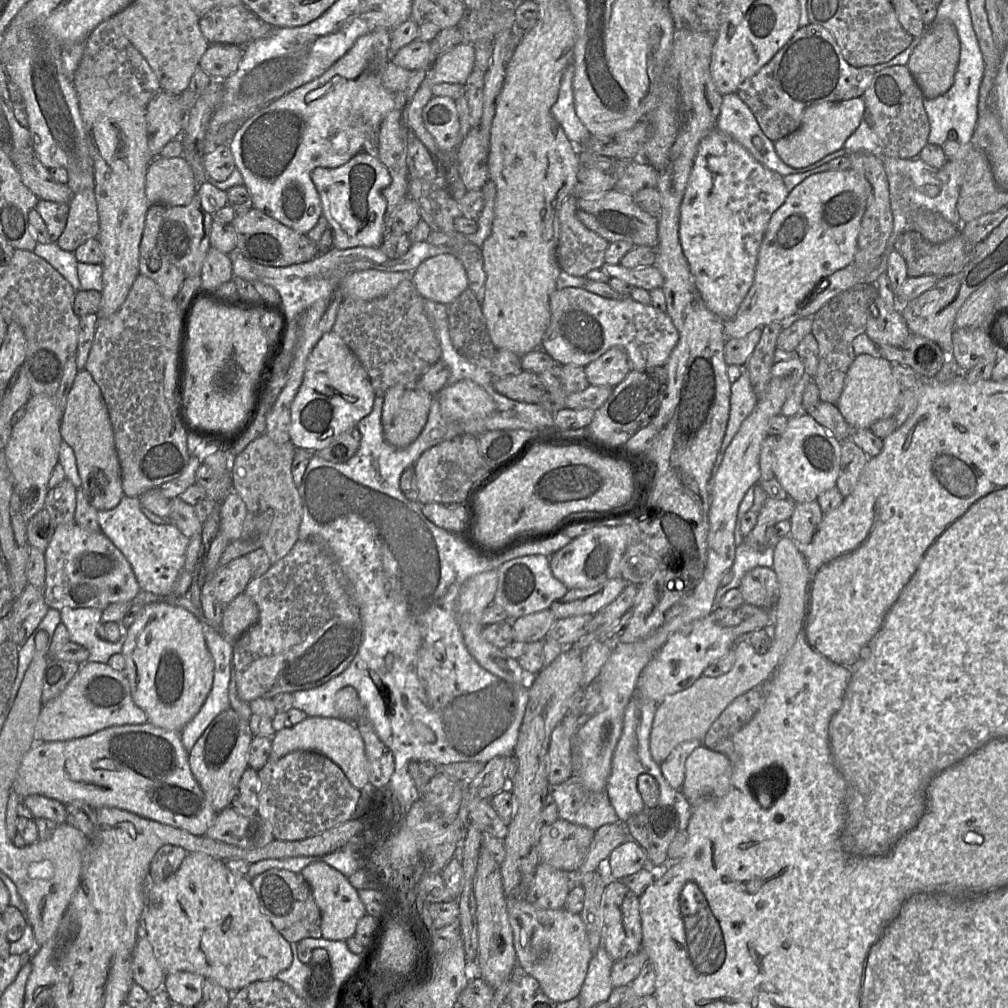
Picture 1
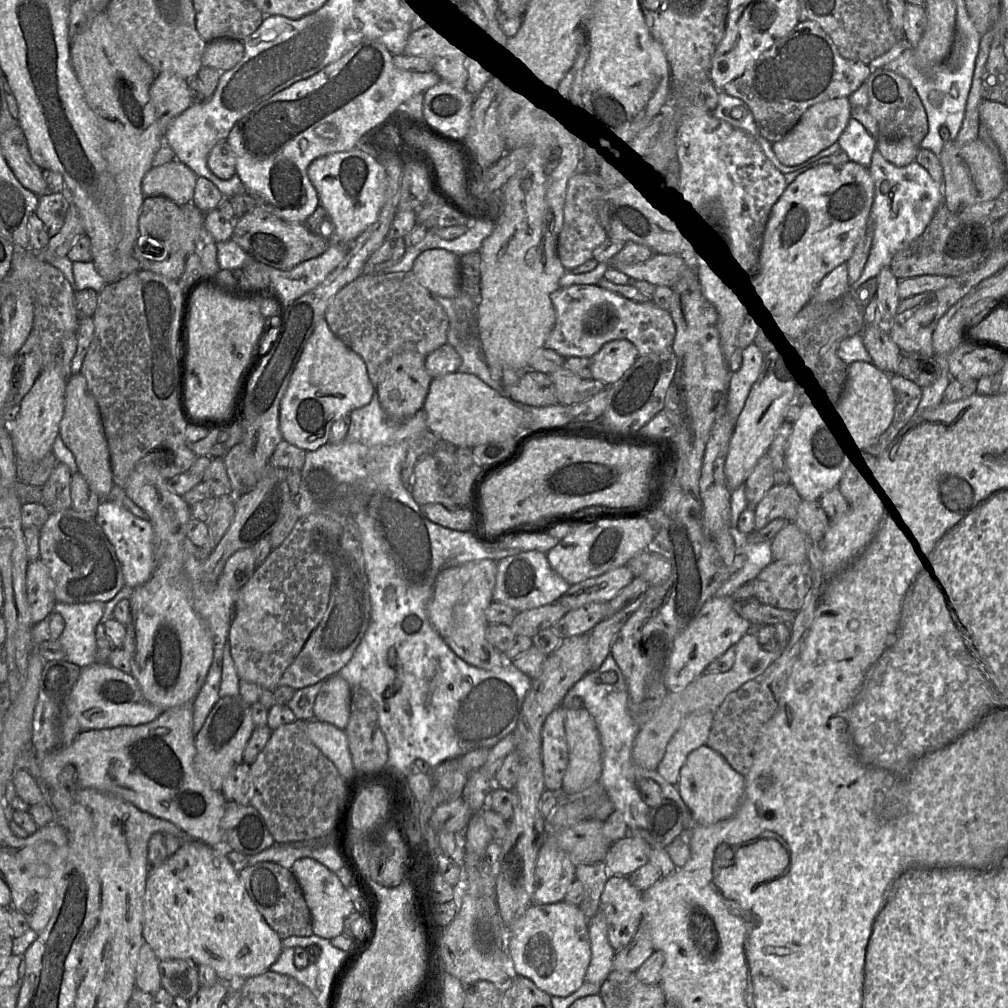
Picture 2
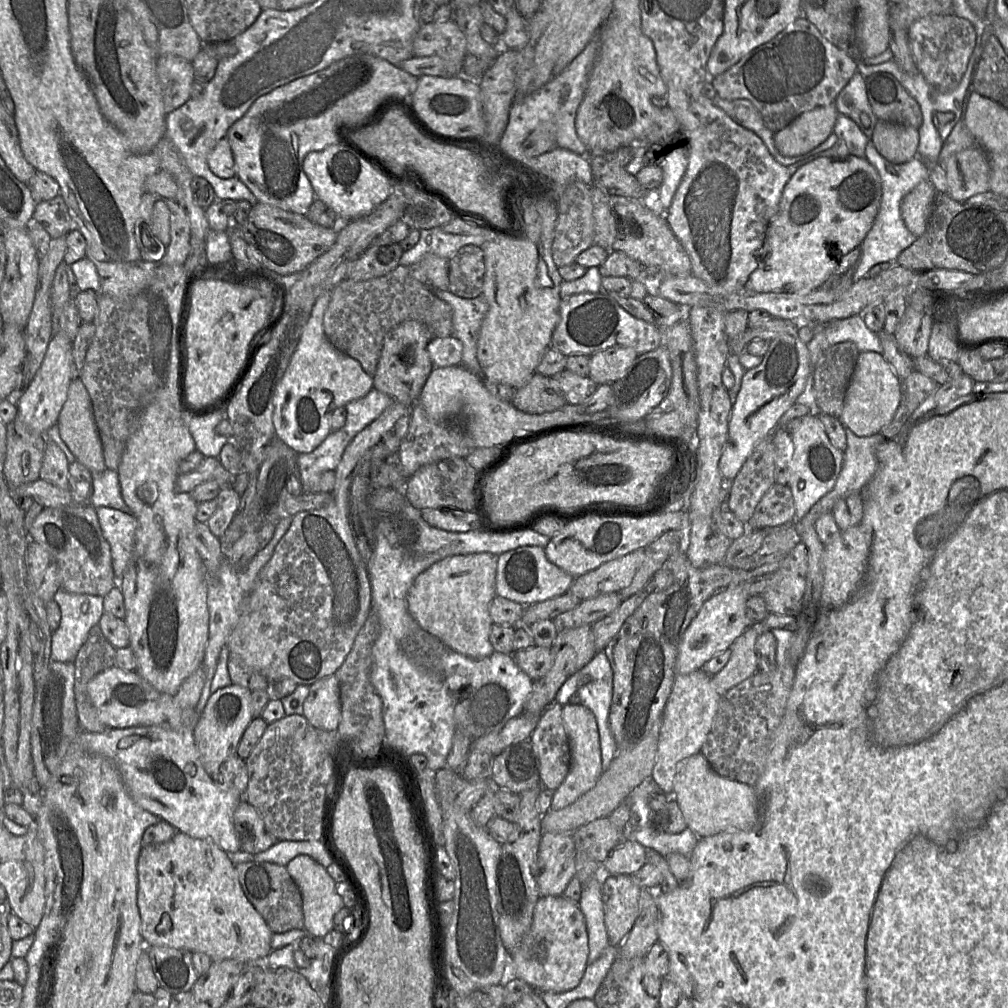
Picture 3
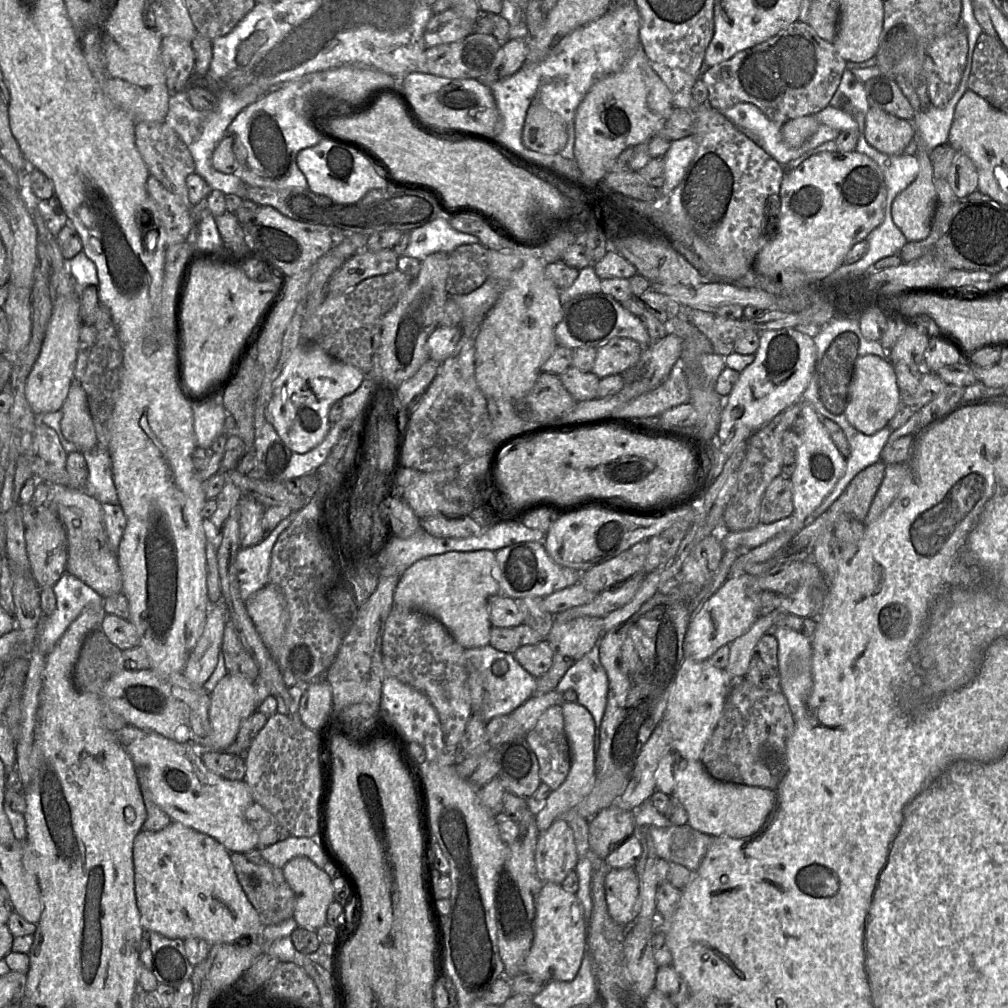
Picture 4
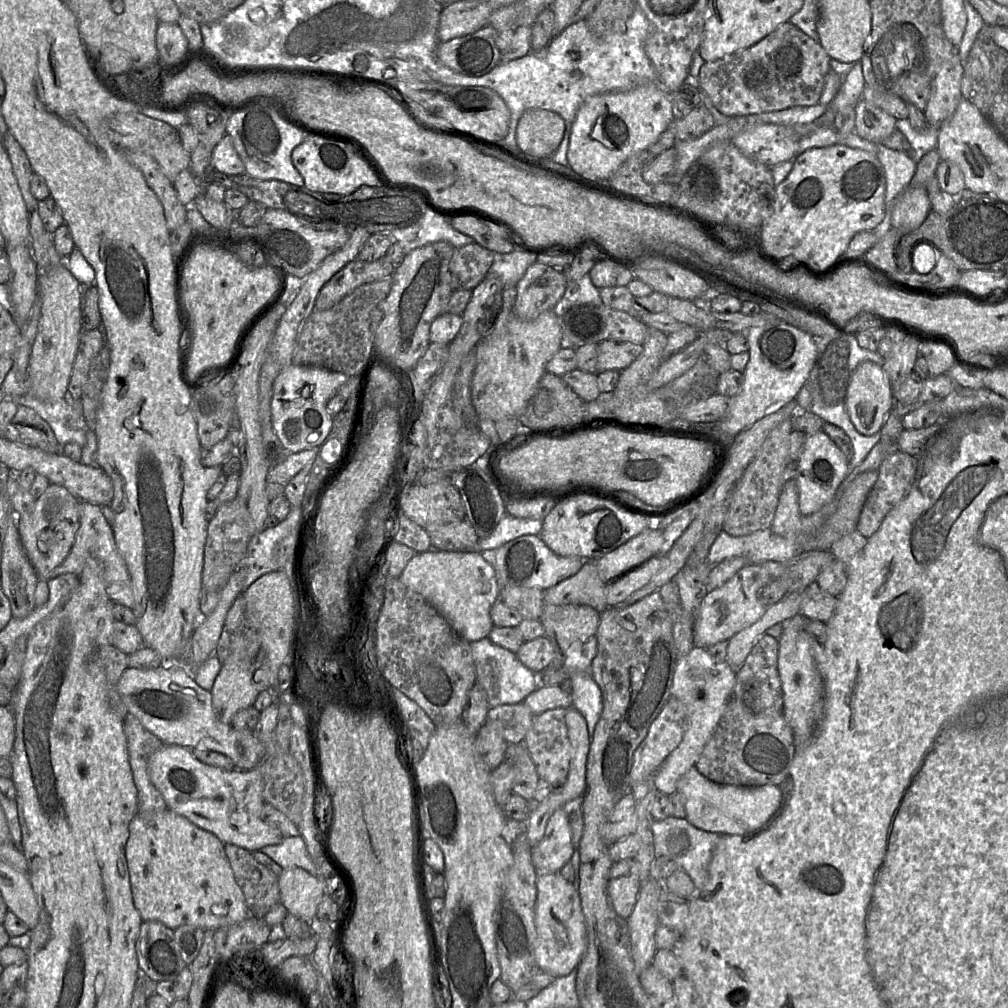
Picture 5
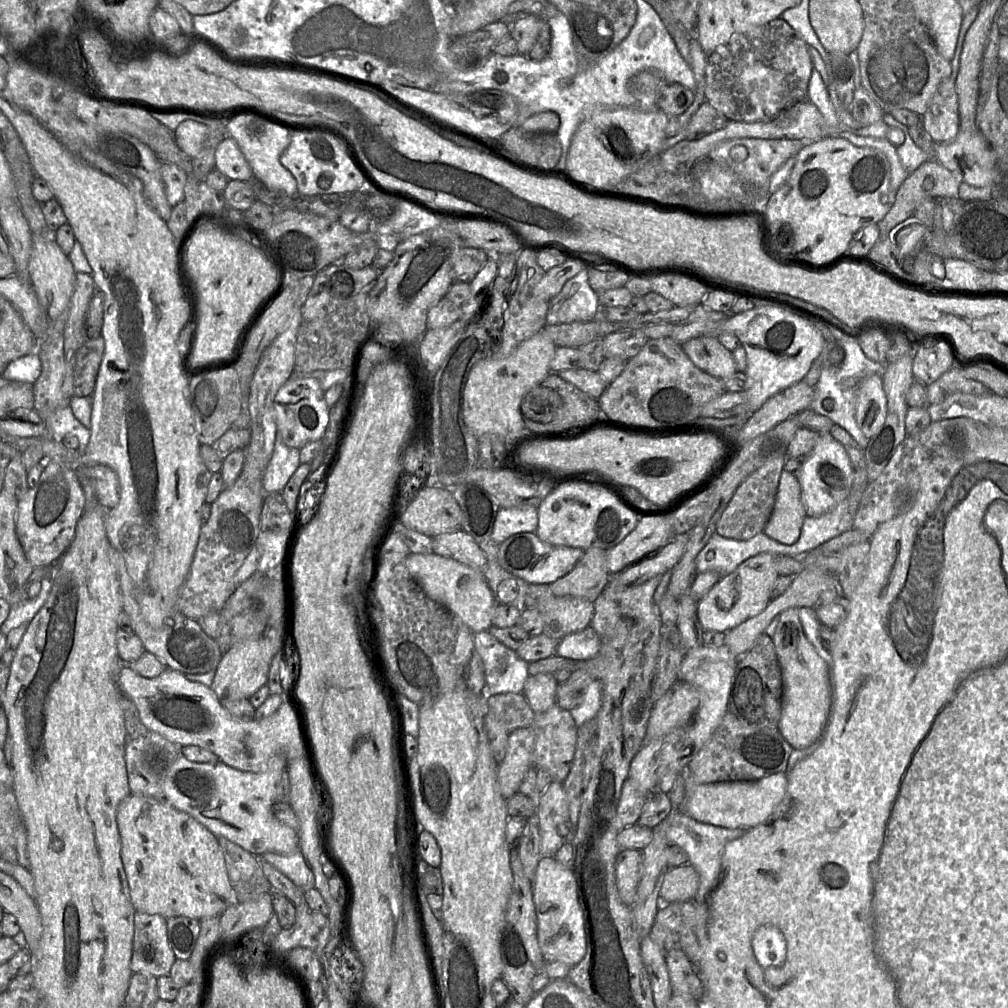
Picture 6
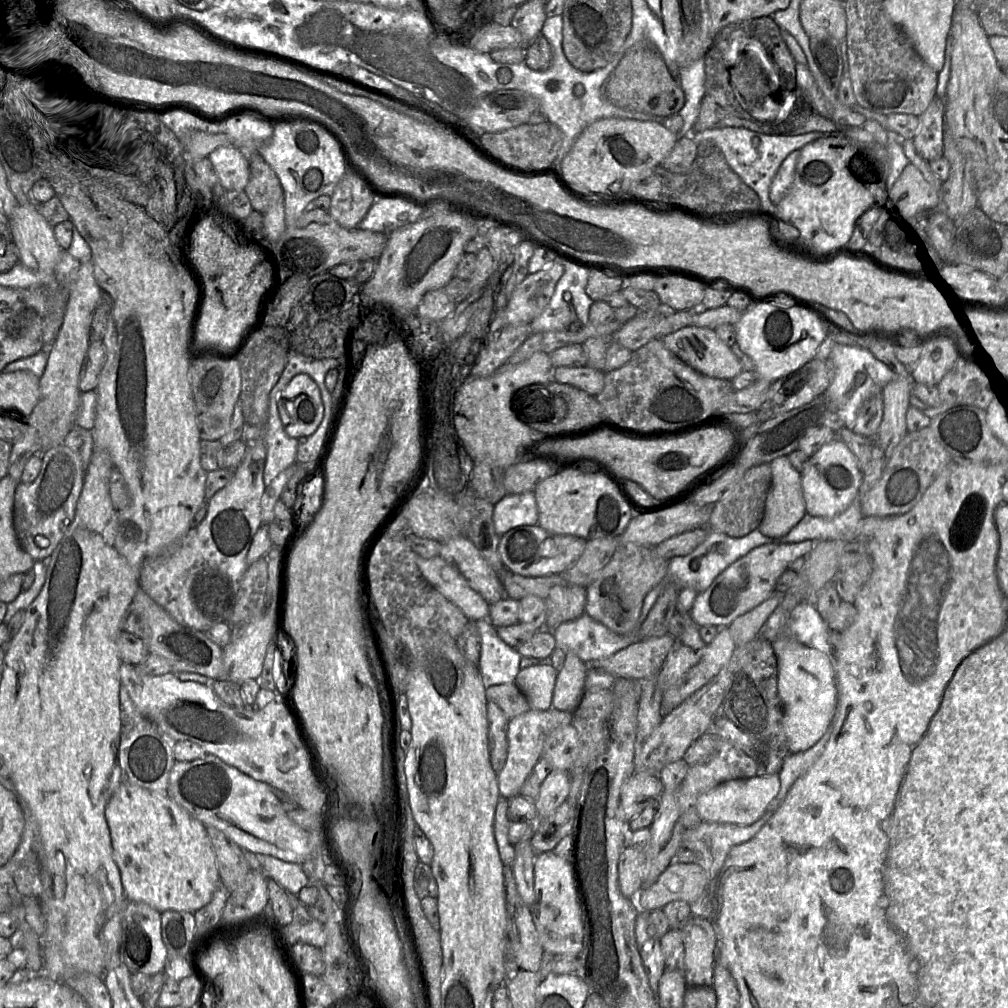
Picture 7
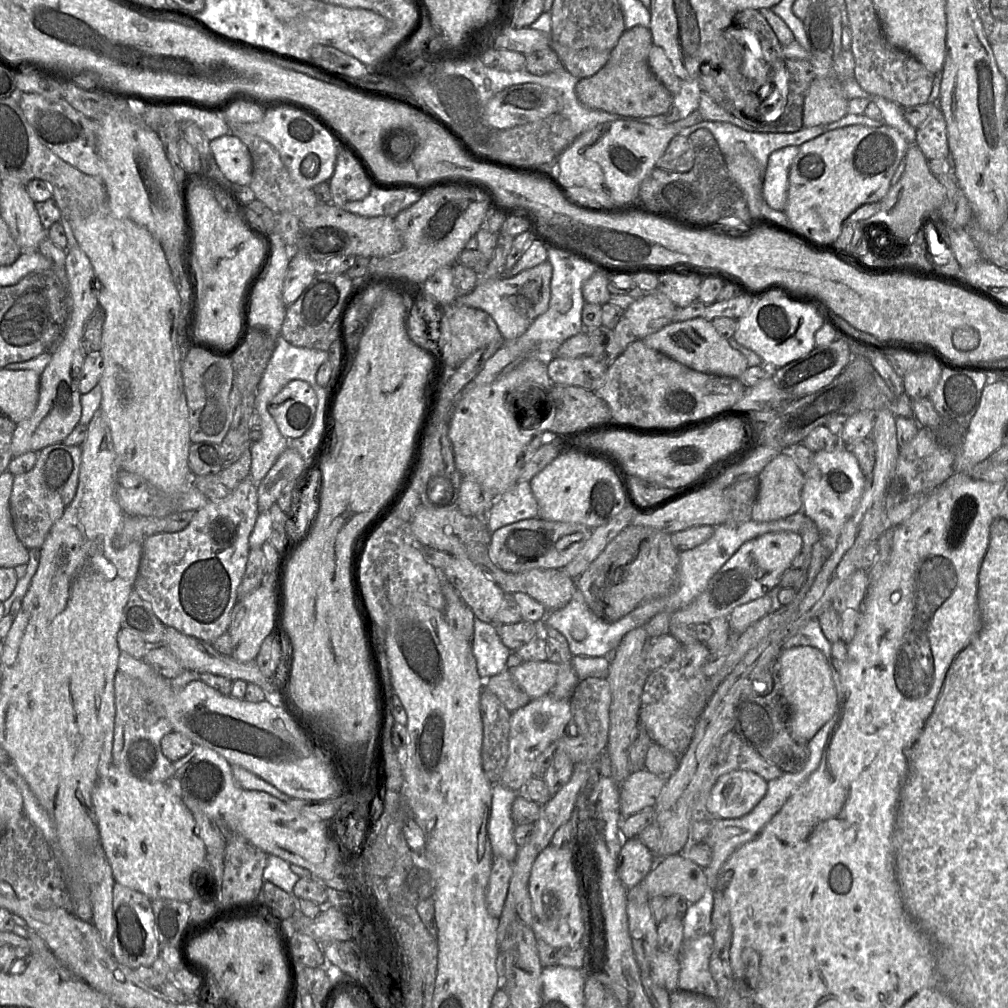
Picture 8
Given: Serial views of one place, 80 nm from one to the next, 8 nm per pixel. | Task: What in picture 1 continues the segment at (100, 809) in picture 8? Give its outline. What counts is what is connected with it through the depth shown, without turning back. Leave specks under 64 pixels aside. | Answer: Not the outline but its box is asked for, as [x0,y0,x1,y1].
[144,852,293,993]

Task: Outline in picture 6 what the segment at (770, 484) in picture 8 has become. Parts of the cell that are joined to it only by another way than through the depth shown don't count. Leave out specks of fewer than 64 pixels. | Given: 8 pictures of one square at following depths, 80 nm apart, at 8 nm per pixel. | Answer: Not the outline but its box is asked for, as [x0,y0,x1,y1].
[763,470,806,544]

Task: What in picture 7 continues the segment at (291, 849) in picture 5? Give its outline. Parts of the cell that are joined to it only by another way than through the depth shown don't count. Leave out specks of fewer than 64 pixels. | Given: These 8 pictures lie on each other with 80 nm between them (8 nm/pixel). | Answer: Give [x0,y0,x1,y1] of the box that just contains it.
[257,855,310,895]

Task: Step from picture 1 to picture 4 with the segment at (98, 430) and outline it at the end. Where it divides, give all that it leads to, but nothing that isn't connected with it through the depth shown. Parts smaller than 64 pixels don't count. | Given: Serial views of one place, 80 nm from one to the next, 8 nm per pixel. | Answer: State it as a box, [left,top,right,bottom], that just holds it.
[62,383,97,451]

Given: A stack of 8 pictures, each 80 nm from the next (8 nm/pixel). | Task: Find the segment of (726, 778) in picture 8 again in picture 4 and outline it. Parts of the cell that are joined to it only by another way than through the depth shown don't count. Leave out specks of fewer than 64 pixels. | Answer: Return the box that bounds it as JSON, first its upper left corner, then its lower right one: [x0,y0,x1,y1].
[674,760,776,838]

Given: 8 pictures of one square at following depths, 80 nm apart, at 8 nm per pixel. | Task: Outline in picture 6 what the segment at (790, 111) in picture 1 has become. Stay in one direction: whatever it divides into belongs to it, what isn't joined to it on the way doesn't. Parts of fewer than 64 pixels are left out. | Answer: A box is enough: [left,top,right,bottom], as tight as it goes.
[706,18,813,123]

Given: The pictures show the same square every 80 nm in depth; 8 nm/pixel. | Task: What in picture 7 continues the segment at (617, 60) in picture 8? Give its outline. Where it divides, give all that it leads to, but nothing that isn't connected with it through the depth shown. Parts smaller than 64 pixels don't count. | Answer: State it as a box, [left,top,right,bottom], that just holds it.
[601,45,685,118]

